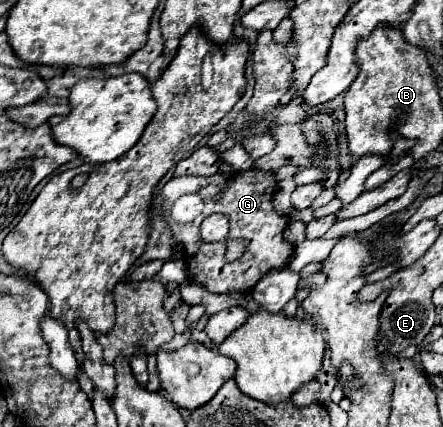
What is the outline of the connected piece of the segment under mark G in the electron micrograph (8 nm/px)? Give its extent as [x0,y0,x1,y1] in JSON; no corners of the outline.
[161,169,293,293]

